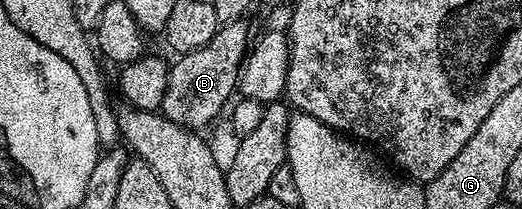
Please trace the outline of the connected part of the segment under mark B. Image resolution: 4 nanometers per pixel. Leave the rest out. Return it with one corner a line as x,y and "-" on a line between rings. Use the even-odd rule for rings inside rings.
226,21
219,26
208,45
186,55
178,55
170,69
161,114
176,125
201,132
202,127
208,126
221,113
222,106
224,111
231,102
230,94
235,94
238,76
251,43
252,35
250,39
250,31
242,21

